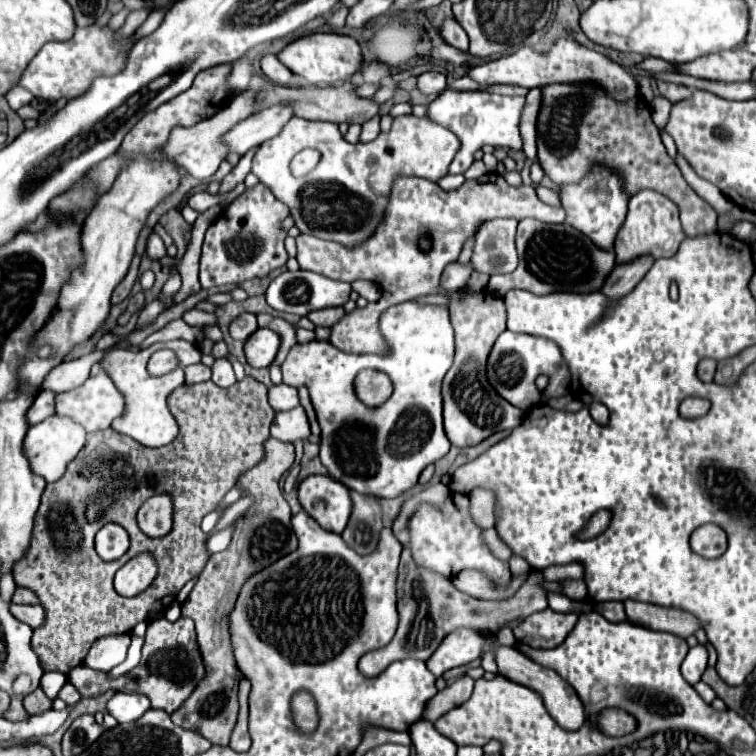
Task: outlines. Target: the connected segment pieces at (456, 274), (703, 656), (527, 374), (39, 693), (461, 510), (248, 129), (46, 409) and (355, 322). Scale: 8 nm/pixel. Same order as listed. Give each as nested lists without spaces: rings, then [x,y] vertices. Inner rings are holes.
[[[453,261],[445,267],[445,271],[441,275],[441,287],[447,291],[463,289],[467,285],[469,277],[471,277],[471,261],[465,265],[459,261]]]
[[[697,645],[689,649],[681,665],[681,675],[685,677],[685,681],[689,681],[689,685],[695,685],[697,681],[701,681],[705,667],[707,667],[707,649],[703,645]]]
[[[505,331],[495,341],[487,363],[487,377],[489,377],[489,383],[495,387],[495,391],[511,405],[519,407],[521,411],[529,411],[539,403],[539,389],[535,387],[535,379],[539,375],[549,375],[549,387],[543,391],[549,397],[561,397],[569,391],[571,375],[557,343],[543,337],[531,337],[531,335],[521,337],[519,333]]]
[[[39,687],[37,691],[33,691],[31,695],[25,697],[23,705],[25,705],[25,709],[27,709],[29,715],[39,715],[39,713],[45,713],[45,711],[51,709],[53,699],[49,699],[49,697],[43,693],[43,689]]]
[[[451,493],[447,503],[441,509],[435,509],[431,505],[419,505],[415,515],[411,517],[411,551],[417,563],[431,567],[433,571],[453,577],[463,569],[479,569],[485,571],[497,585],[505,585],[511,577],[509,565],[505,561],[499,561],[487,551],[487,545],[483,543],[481,529],[473,523],[469,515],[469,499],[461,493]]]
[[[277,103],[251,115],[225,135],[229,153],[245,155],[251,147],[257,147],[263,141],[273,139],[275,135],[281,133],[281,129],[291,117],[293,117],[293,105],[289,103]]]
[[[51,391],[39,393],[33,401],[33,405],[27,409],[27,423],[35,425],[35,423],[41,423],[43,419],[51,417],[53,415],[53,399],[55,399],[55,393],[51,393]]]
[[[373,303],[365,309],[355,309],[353,313],[345,315],[333,329],[331,329],[331,343],[345,351],[345,353],[389,353],[387,343],[379,331],[379,317],[385,309],[389,309],[393,303]]]

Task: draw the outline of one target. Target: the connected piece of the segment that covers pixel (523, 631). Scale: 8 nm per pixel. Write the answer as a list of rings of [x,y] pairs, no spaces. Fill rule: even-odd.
[[[547,607],[545,611],[533,613],[529,619],[521,621],[513,633],[517,641],[523,641],[529,647],[555,649],[565,641],[575,623],[577,613],[555,613]]]

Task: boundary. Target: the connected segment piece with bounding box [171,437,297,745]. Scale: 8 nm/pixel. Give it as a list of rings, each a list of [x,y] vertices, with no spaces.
[[[273,437],[265,441],[265,457],[237,479],[241,497],[253,497],[253,505],[237,519],[231,543],[225,551],[209,557],[205,569],[193,591],[185,601],[185,615],[195,621],[197,645],[205,665],[205,677],[189,695],[189,699],[171,713],[171,721],[183,729],[195,731],[209,739],[213,745],[229,745],[231,731],[237,721],[237,665],[233,659],[229,629],[227,629],[227,611],[233,609],[233,603],[239,595],[241,583],[255,571],[261,571],[269,563],[297,549],[297,537],[291,527],[291,509],[283,499],[279,489],[281,475],[291,469],[295,459],[293,443],[283,443]]]

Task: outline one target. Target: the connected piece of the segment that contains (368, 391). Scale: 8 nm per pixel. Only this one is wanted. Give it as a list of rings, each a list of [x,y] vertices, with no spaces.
[[[363,369],[354,380],[357,397],[369,407],[383,405],[393,392],[391,380],[385,373]]]

